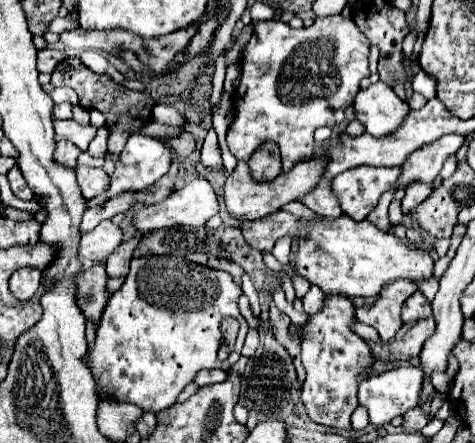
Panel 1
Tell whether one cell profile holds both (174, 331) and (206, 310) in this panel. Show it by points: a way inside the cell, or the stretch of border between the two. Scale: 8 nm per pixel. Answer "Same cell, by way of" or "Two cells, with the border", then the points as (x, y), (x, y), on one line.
Same cell, by way of (191, 325)

